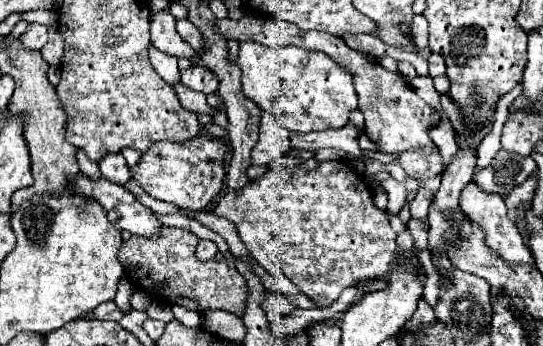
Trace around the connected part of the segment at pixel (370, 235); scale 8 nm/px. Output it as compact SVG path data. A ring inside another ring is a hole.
M324 160L314 170L268 170L264 176L250 180L242 188L242 194L224 194L214 212L236 224L240 240L264 270L272 276L284 274L290 278L320 308L338 300L340 292L348 286L360 286L388 276L390 264L396 258L396 234L390 228L388 214L374 206L364 174L344 160Z

